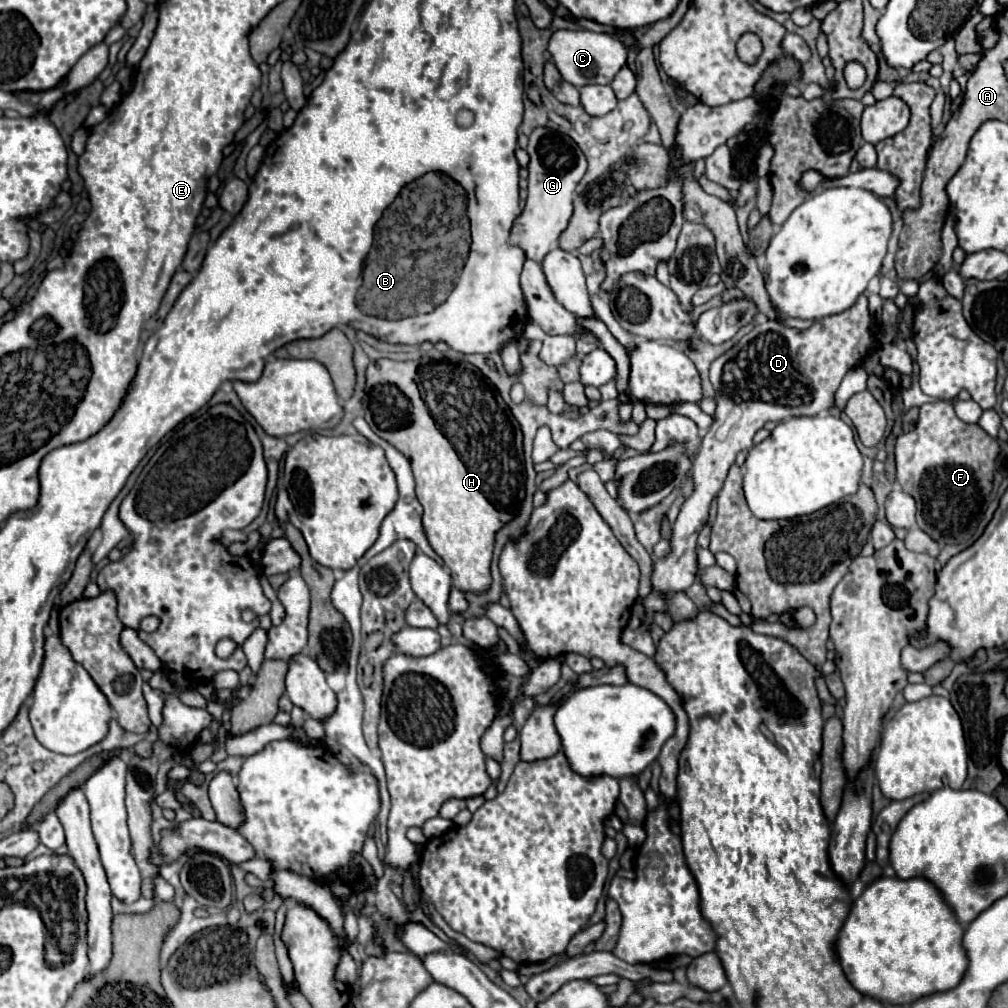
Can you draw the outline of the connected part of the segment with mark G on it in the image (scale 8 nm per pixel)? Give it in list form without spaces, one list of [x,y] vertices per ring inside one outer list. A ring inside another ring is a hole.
[[[549,127],[533,129],[533,133],[529,135],[527,153],[531,157],[527,167],[529,197],[523,213],[515,221],[511,241],[521,249],[525,249],[527,259],[541,263],[543,257],[557,247],[559,235],[567,229],[573,211],[573,191],[587,171],[587,159],[583,157],[583,151],[579,149],[579,145],[575,145],[575,141],[569,135],[553,131]]]

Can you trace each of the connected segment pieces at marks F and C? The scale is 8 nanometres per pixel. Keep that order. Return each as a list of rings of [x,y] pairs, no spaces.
[[[933,401],[921,407],[917,425],[909,433],[901,433],[895,443],[895,463],[897,463],[897,481],[905,493],[913,495],[917,501],[917,525],[929,533],[941,547],[953,543],[965,543],[977,529],[981,513],[985,509],[985,497],[991,491],[995,459],[999,455],[999,443],[979,425],[969,425],[961,421],[949,401]]]
[[[587,29],[553,31],[547,49],[549,49],[553,63],[557,65],[561,77],[575,87],[583,87],[583,85],[591,85],[591,83],[609,85],[613,81],[615,73],[627,61],[627,49],[619,39],[615,39],[607,33],[593,33],[593,31],[587,31]]]

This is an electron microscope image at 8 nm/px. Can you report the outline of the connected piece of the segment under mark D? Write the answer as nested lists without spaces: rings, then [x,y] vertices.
[[[865,295],[857,303],[831,317],[813,321],[809,329],[783,327],[777,321],[759,321],[751,333],[743,335],[737,345],[717,357],[711,365],[709,379],[715,389],[715,421],[707,429],[701,449],[693,459],[691,477],[693,493],[681,505],[677,521],[671,531],[671,553],[655,561],[653,593],[643,601],[647,613],[667,611],[665,597],[677,591],[685,591],[697,579],[697,535],[707,525],[709,507],[735,457],[743,449],[753,447],[753,435],[767,421],[783,421],[797,415],[817,415],[835,407],[835,393],[845,373],[863,363],[865,355],[879,347],[879,329],[873,323],[869,301]]]

